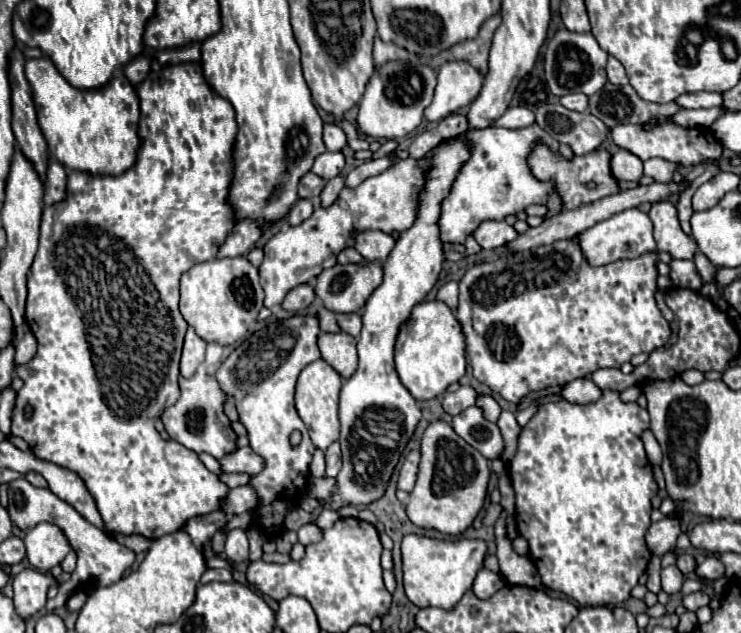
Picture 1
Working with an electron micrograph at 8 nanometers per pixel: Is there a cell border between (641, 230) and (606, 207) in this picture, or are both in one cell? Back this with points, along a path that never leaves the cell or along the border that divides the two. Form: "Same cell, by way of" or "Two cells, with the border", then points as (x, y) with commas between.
Two cells, with the border (575, 237), (577, 234), (583, 233), (583, 230), (591, 229), (597, 222), (607, 220), (607, 218), (623, 212), (623, 210), (638, 207)

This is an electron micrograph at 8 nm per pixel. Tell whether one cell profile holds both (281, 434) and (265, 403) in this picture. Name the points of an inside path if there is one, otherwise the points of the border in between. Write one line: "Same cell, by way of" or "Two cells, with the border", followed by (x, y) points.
Same cell, by way of (277, 436)

